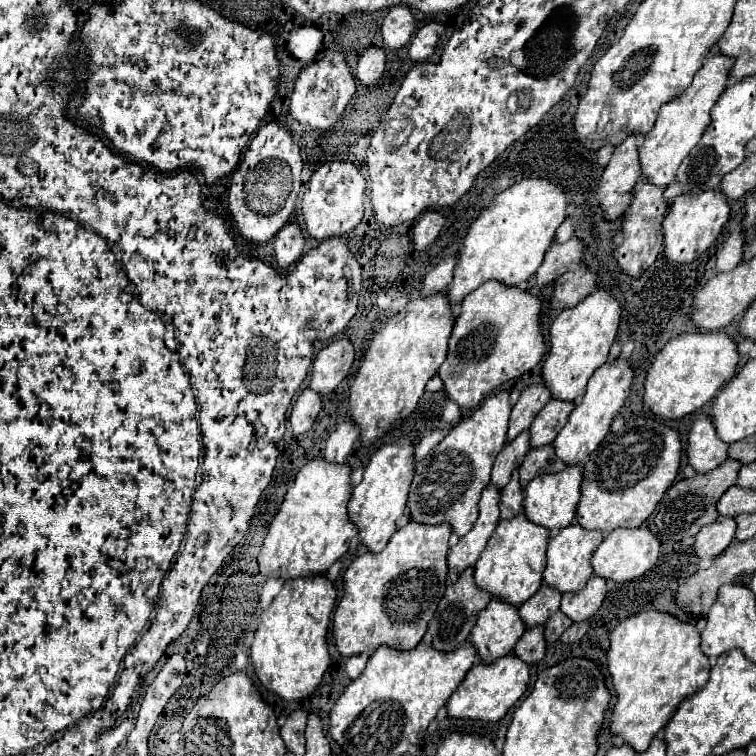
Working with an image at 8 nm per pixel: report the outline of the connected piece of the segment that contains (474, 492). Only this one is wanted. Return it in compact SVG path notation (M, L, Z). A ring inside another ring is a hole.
M507 391L487 397L481 407L471 413L471 417L459 421L445 435L445 439L433 449L431 455L415 465L415 475L407 499L411 521L425 525L447 523L457 537L463 537L471 531L477 519L477 503L481 499L481 491L489 485L493 461L505 445L509 415L511 403Z

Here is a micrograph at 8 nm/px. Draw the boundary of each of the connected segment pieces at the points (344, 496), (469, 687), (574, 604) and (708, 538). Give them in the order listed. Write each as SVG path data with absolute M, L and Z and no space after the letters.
M325 459L309 461L297 473L293 487L285 493L285 501L269 525L257 557L259 573L263 577L281 577L291 581L297 577L323 575L347 553L349 543L357 537L355 525L347 515L347 503L351 499L349 475L351 469L347 465L327 463Z
M511 653L493 665L475 665L447 701L447 715L453 719L475 719L495 723L523 697L529 683L529 667Z
M593 575L585 589L579 591L577 595L565 595L561 599L561 611L573 621L573 623L581 623L587 621L595 615L595 611L601 607L605 599L605 579L599 579L597 575Z
M717 517L717 521L713 525L703 527L695 535L693 551L699 559L715 557L715 555L723 553L729 547L729 543L733 541L733 535L735 535L733 517Z

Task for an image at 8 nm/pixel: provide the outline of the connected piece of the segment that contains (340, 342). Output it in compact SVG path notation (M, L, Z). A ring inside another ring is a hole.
M335 339L325 345L315 361L309 387L319 395L327 395L337 389L337 385L347 377L353 365L353 345L349 339Z

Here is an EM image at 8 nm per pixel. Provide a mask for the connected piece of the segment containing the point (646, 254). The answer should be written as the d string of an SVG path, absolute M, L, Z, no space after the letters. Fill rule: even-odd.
M643 179L637 183L635 191L633 191L633 199L631 205L621 221L621 235L623 241L619 245L615 245L611 249L613 259L617 261L619 269L629 275L629 277L639 277L643 271L647 271L655 257L661 251L661 223L663 223L663 215L667 213L667 205L663 203L663 187L647 187L647 183L643 183Z

